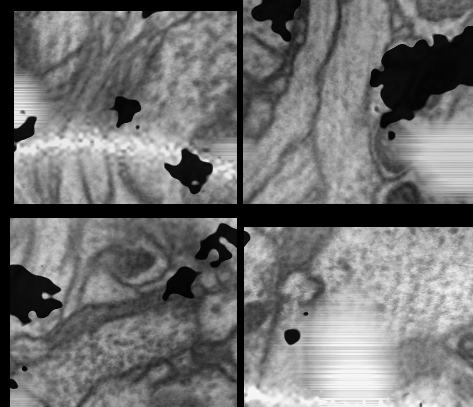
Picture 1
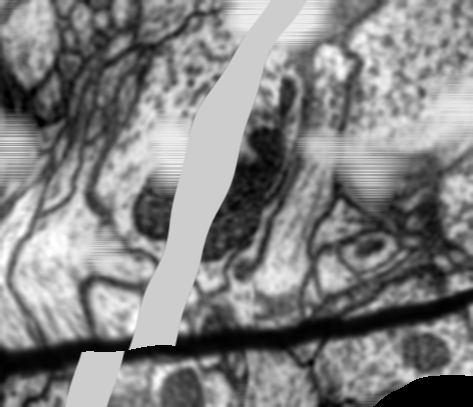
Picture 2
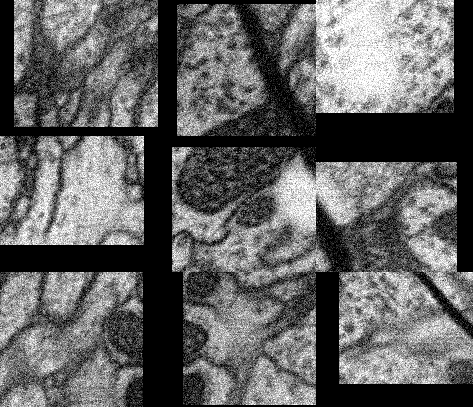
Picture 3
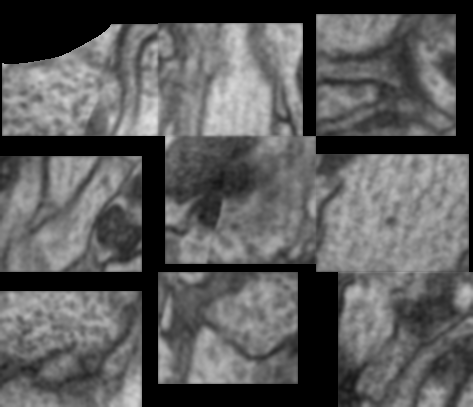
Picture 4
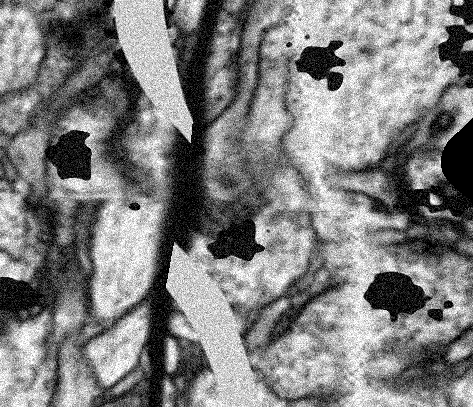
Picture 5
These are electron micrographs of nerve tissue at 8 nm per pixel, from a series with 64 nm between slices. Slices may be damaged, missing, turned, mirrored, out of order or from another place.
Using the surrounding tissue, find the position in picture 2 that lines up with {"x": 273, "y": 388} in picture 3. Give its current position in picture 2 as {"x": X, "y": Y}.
{"x": 267, "y": 363}

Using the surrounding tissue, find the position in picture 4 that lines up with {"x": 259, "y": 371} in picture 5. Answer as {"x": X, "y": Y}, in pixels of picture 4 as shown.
{"x": 227, "y": 329}

